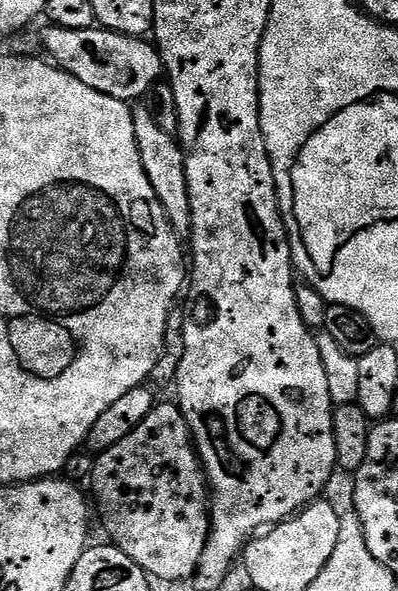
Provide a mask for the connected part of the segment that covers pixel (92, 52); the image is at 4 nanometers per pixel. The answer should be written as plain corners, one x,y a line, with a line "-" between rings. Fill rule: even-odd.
52,24
46,27
44,53
53,65
75,76
75,80
83,80
83,84
95,88
95,92
133,104
144,99
149,89
158,85
160,78
157,77
162,77
161,55
156,45
144,37
133,38
130,34
116,34
114,30
104,28
84,30
59,28

